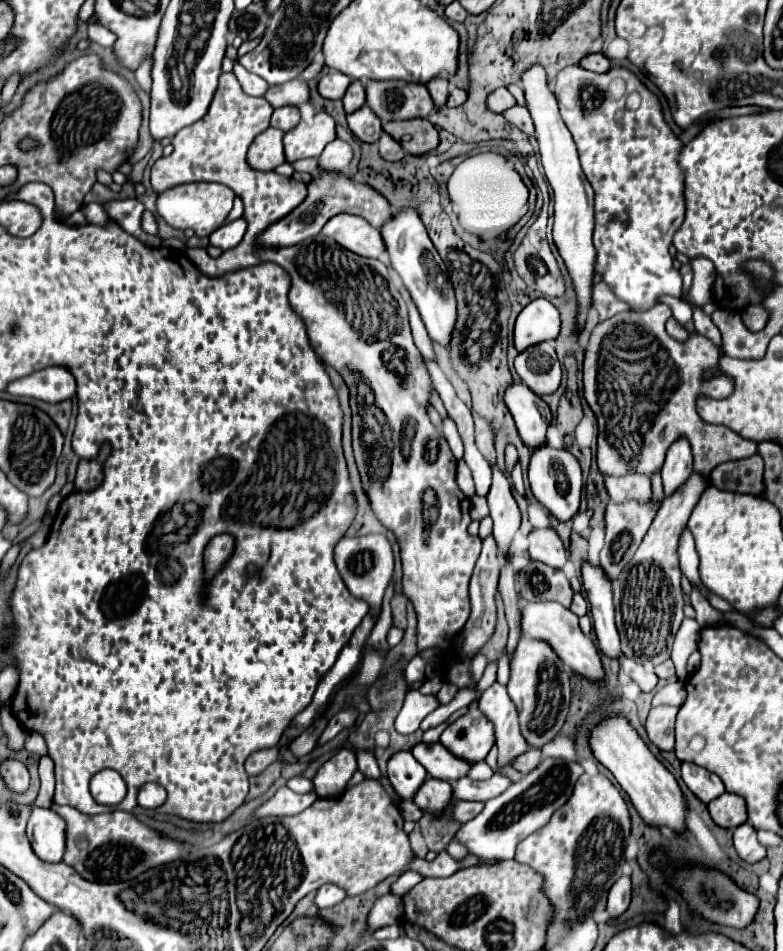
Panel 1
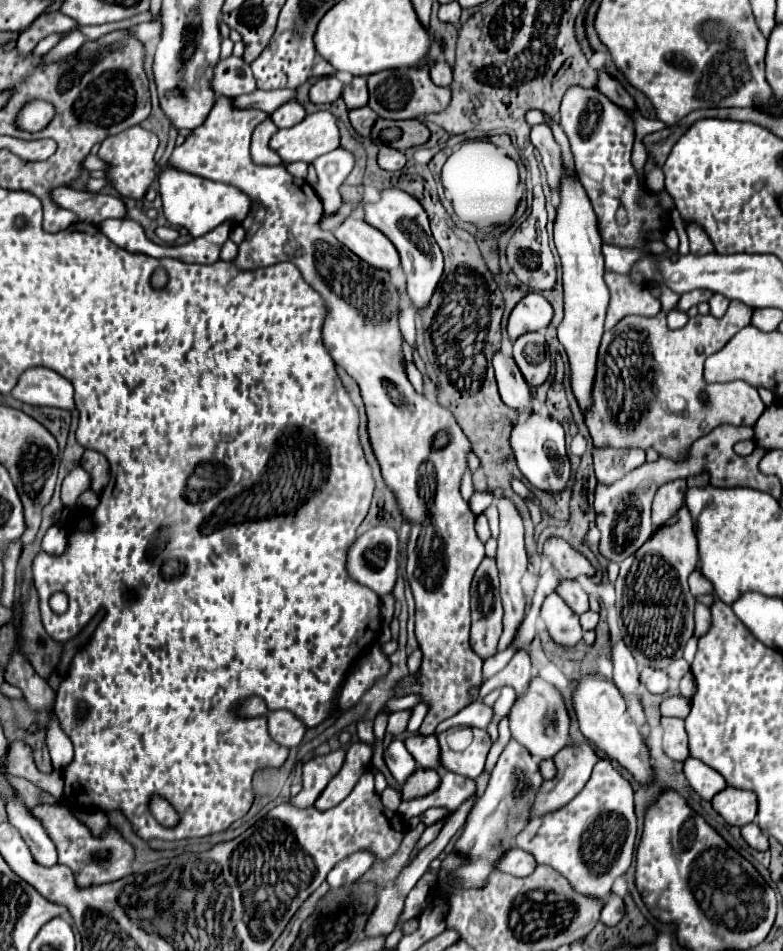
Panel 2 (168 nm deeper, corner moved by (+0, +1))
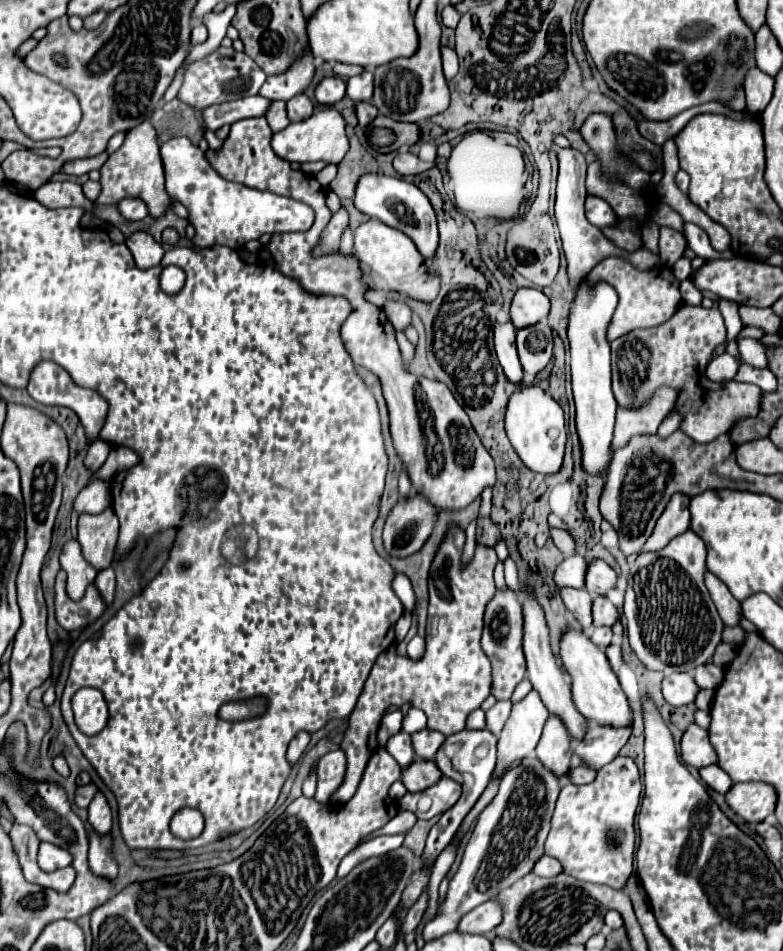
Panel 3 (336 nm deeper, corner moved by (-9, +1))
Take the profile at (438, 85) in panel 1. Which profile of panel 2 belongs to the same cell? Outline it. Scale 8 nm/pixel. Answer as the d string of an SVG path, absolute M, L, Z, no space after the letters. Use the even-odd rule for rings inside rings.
M437 61L431 65L431 79L435 85L447 87L451 83L451 67L447 61Z

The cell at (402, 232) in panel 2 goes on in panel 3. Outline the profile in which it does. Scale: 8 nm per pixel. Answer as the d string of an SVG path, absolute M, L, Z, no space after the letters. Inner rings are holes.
M370 173L370 175L362 177L362 181L358 181L354 205L358 211L366 213L368 217L376 217L382 223L406 233L414 241L418 251L422 253L424 261L434 261L436 251L438 251L438 239L440 239L436 213L428 201L428 197L414 183L408 183L408 181L396 179L396 177L386 177L380 173Z

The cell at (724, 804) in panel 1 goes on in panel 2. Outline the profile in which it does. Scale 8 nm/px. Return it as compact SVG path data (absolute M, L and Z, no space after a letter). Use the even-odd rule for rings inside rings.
M727 787L713 797L713 807L729 825L743 827L757 815L757 795L753 791Z

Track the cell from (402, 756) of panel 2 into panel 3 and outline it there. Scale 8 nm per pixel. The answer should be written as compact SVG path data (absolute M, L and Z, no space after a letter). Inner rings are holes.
M400 731L396 733L394 737L390 737L388 745L386 745L386 751L398 761L398 765L402 769L406 769L412 761L414 761L414 749L412 749L412 739L408 733Z

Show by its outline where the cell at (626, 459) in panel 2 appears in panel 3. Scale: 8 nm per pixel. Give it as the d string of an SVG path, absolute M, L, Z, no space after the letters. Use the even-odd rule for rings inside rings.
M660 389L646 409L618 409L612 451L622 449L636 435L654 435L674 405L674 389Z

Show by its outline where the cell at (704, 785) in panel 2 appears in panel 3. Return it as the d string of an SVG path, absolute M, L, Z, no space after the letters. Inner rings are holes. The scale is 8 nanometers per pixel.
M708 765L700 769L700 777L702 781L712 787L718 793L726 793L732 787L732 779L728 777L728 773L724 773L718 765Z

